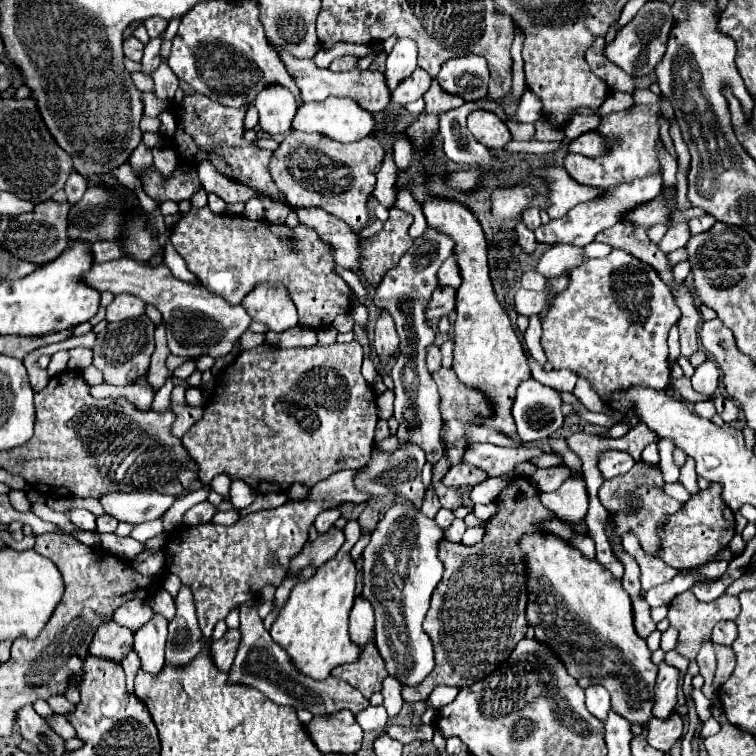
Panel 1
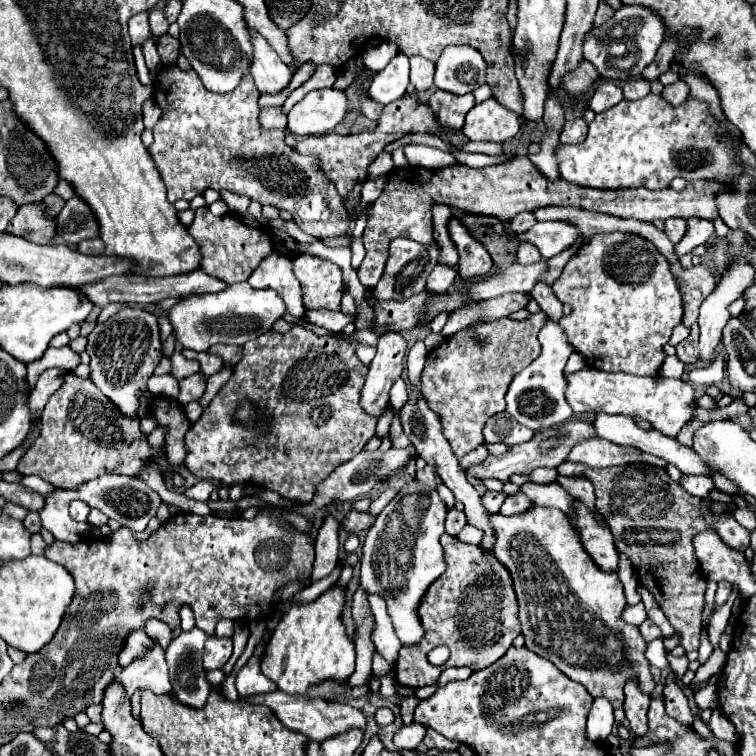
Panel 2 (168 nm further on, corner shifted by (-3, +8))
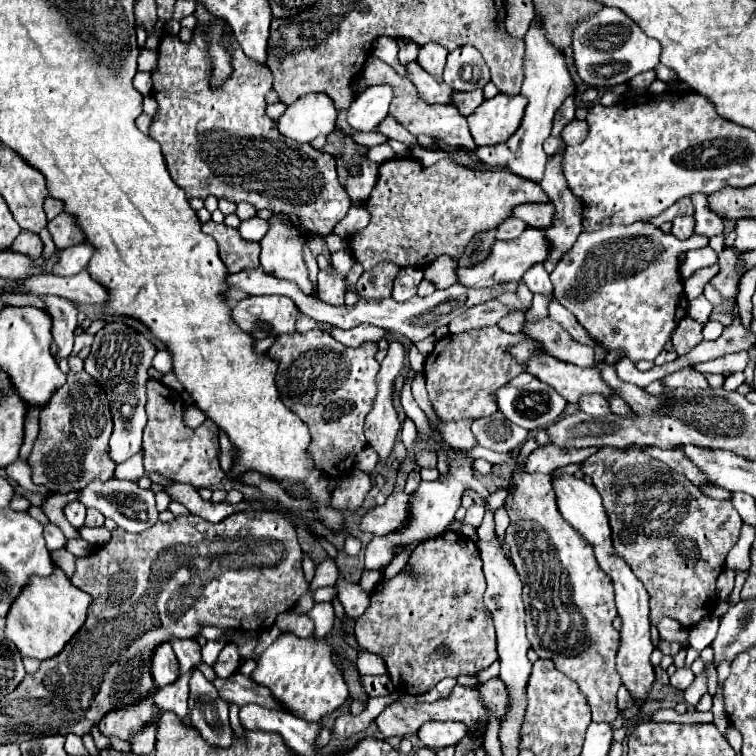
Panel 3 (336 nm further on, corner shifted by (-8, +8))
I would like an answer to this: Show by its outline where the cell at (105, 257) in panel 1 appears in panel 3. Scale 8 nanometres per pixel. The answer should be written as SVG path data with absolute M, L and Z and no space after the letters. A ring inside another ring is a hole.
M77 244L71 248L65 248L57 260L57 264L53 266L53 274L57 276L73 276L77 272L81 272L89 260L93 256L93 248L89 248L89 244Z

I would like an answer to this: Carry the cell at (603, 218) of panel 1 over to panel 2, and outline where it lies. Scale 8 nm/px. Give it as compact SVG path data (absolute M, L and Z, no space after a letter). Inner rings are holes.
M548 220L548 222L538 222L534 228L520 234L518 242L520 240L532 242L534 246L538 246L544 258L552 258L564 252L564 248L572 248L578 236L580 232L576 232L572 224L564 224L564 220Z

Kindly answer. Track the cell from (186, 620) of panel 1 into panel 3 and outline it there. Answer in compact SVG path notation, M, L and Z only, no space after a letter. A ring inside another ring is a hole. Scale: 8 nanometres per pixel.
M195 670L191 676L189 710L193 726L201 732L209 746L229 748L233 744L229 704L219 698L213 684L199 670Z

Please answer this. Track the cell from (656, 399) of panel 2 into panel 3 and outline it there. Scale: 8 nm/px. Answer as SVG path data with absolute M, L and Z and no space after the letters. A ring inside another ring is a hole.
M525 338L519 344L513 344L509 356L513 356L517 360L517 364L525 366L523 372L529 372L531 376L537 376L541 382L555 388L567 402L577 402L583 394L591 394L591 392L597 392L605 398L613 396L613 392L609 390L609 386L605 386L605 382L601 380L601 376L595 368L579 368L575 364L567 364L567 362L561 362L561 360L545 354L545 352L539 352L539 346L531 338Z

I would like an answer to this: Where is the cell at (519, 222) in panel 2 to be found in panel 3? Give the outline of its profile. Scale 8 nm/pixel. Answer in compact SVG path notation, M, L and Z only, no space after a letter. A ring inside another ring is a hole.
M507 218L503 224L497 226L495 238L497 238L497 240L513 240L513 238L517 238L525 228L527 228L527 224L525 224L523 220Z

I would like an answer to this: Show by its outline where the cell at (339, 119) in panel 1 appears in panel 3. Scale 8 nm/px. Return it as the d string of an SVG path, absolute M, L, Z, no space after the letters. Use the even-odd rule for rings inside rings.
M305 94L297 98L275 120L283 136L295 142L311 142L317 136L333 132L337 110L327 94Z

